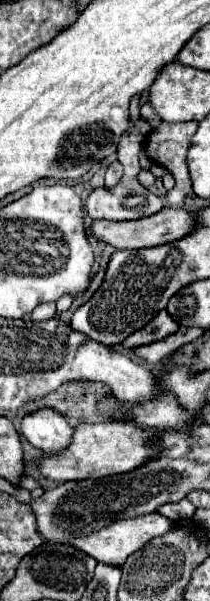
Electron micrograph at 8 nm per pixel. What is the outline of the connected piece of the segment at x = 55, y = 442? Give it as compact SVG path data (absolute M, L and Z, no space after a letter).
M43 407L21 419L21 433L37 449L53 453L67 447L67 443L71 441L73 427L59 411Z

